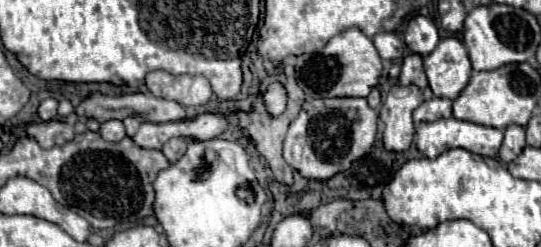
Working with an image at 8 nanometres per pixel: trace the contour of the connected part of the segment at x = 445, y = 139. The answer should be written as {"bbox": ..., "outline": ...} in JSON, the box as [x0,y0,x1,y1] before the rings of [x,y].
{"bbox":[416,118,504,158],"outline":[[[458,118],[422,122],[416,128],[416,148],[426,158],[436,158],[452,148],[464,148],[474,154],[494,158],[500,150],[502,138],[504,132],[498,128],[490,128]]]}

